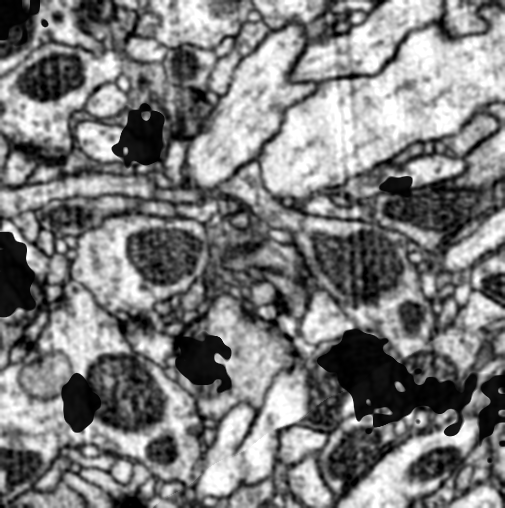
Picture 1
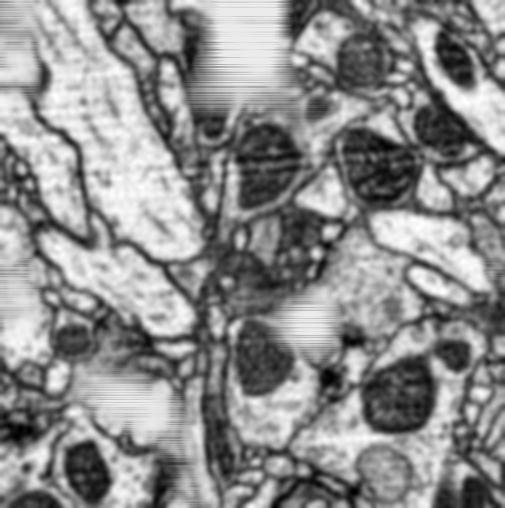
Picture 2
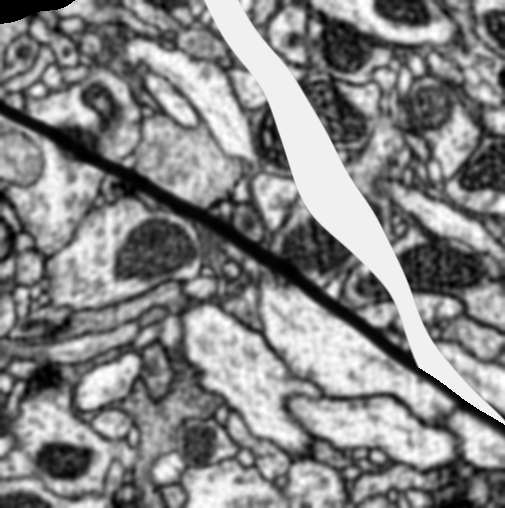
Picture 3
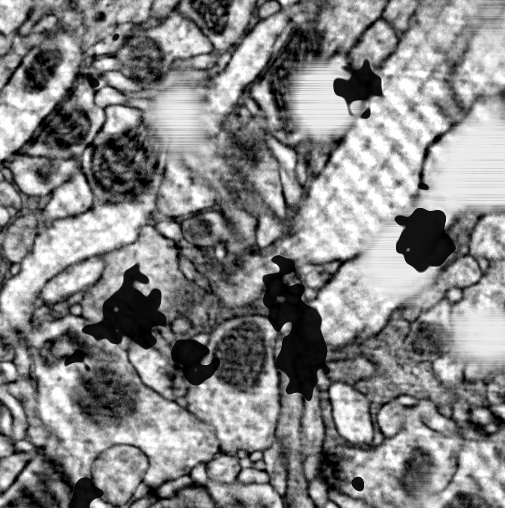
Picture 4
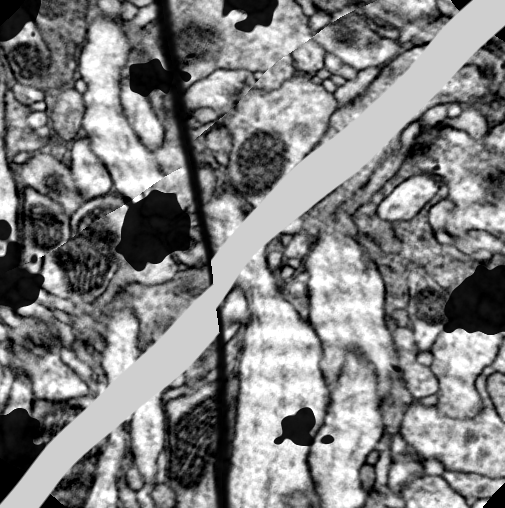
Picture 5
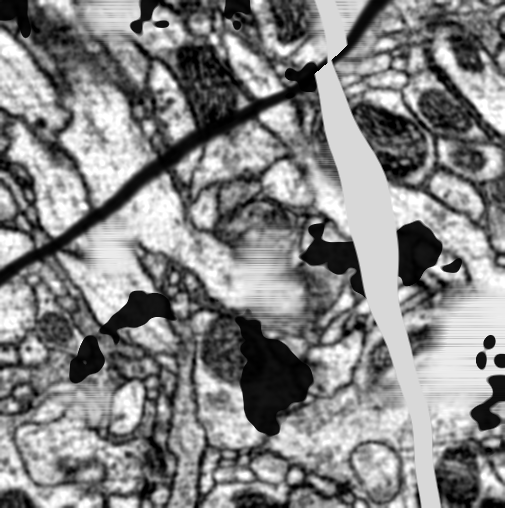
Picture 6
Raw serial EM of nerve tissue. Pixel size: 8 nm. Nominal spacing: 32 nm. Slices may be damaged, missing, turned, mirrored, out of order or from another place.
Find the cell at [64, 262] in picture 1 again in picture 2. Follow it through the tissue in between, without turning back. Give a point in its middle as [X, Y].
[276, 465]

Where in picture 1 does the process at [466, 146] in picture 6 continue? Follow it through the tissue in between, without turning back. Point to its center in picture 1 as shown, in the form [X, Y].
[304, 481]

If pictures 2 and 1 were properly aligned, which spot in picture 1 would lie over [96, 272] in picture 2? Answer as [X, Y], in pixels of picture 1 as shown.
[252, 91]

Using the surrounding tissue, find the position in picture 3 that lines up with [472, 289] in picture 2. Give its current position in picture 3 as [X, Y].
[154, 66]

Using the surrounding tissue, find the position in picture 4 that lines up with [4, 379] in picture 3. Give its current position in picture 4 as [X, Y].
[324, 507]

